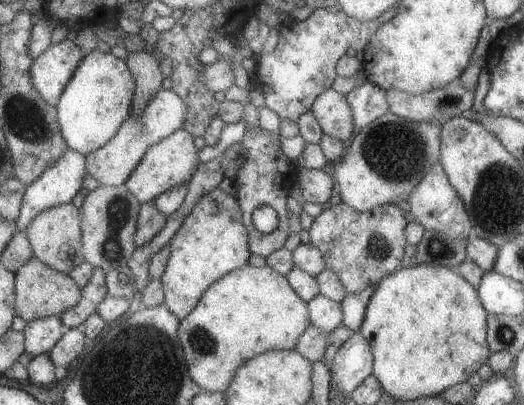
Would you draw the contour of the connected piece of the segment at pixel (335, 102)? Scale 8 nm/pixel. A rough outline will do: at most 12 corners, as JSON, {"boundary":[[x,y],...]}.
{"boundary":[[332,88],[311,110],[324,134],[344,144],[357,129],[345,95]]}

